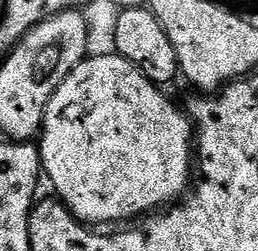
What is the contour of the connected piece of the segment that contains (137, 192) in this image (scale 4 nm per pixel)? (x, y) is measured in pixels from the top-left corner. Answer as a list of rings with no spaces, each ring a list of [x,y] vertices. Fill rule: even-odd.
[[[106,55],[104,58],[87,57],[64,79],[61,87],[57,87],[53,99],[49,99],[43,116],[41,136],[37,141],[39,158],[43,164],[42,172],[46,180],[47,177],[51,180],[51,185],[55,188],[54,196],[83,224],[92,227],[111,227],[116,223],[131,223],[178,202],[188,192],[193,181],[193,126],[186,112],[180,106],[178,109],[163,93],[166,92],[160,86],[154,85],[140,69],[133,67],[133,63],[118,55]]]

